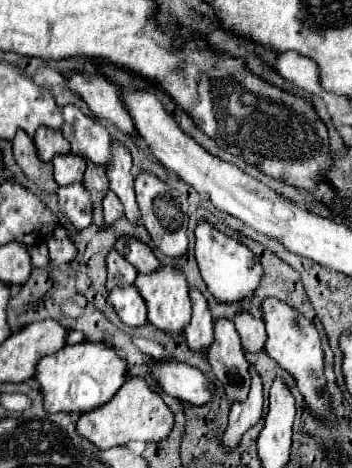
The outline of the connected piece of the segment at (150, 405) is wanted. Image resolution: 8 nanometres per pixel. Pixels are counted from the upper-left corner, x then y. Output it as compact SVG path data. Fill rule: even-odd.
M128 376L124 388L116 392L116 396L104 404L104 408L96 408L96 412L86 412L76 422L80 436L90 440L100 450L108 450L114 446L124 446L128 442L162 442L170 436L174 428L174 414L164 404L158 392L154 392L148 382L140 376Z

